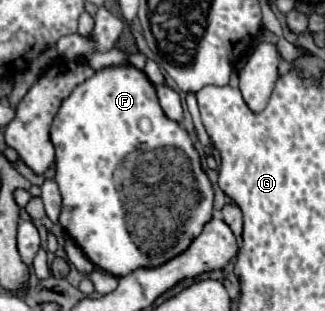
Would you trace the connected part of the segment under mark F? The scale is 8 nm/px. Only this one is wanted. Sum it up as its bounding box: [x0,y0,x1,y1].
[51,64,213,276]

